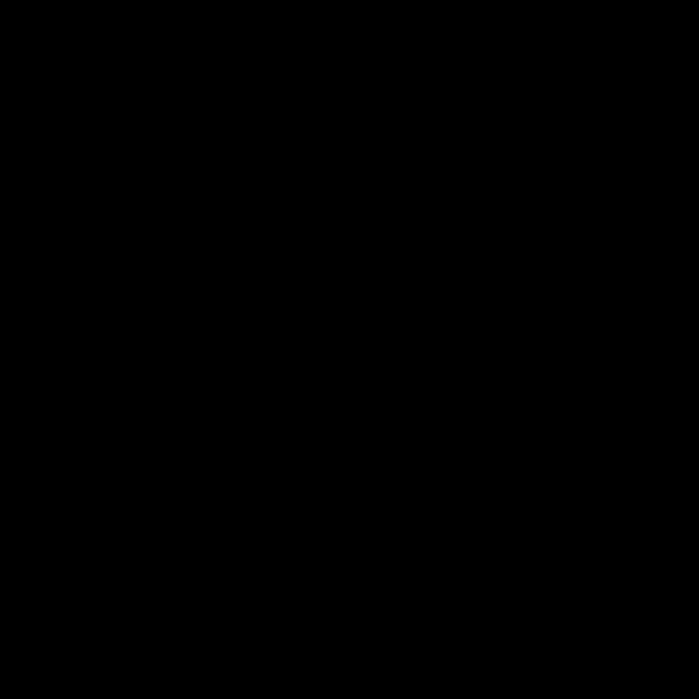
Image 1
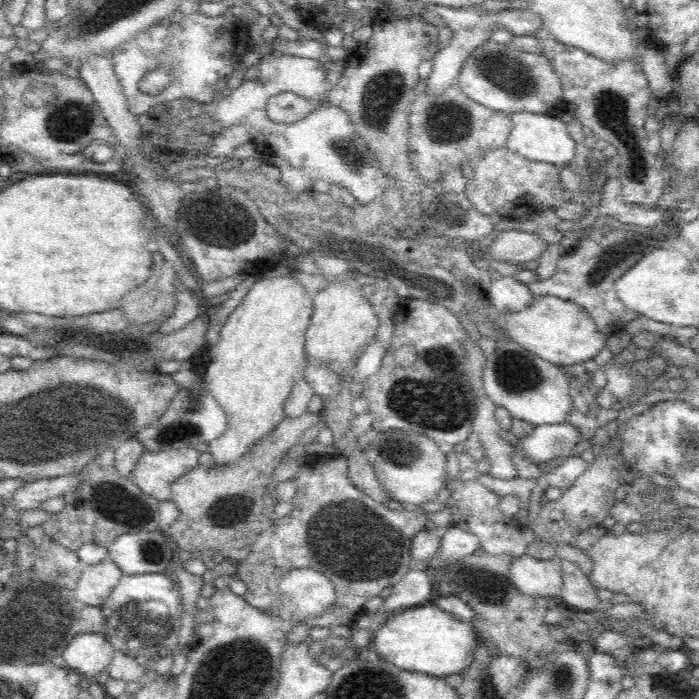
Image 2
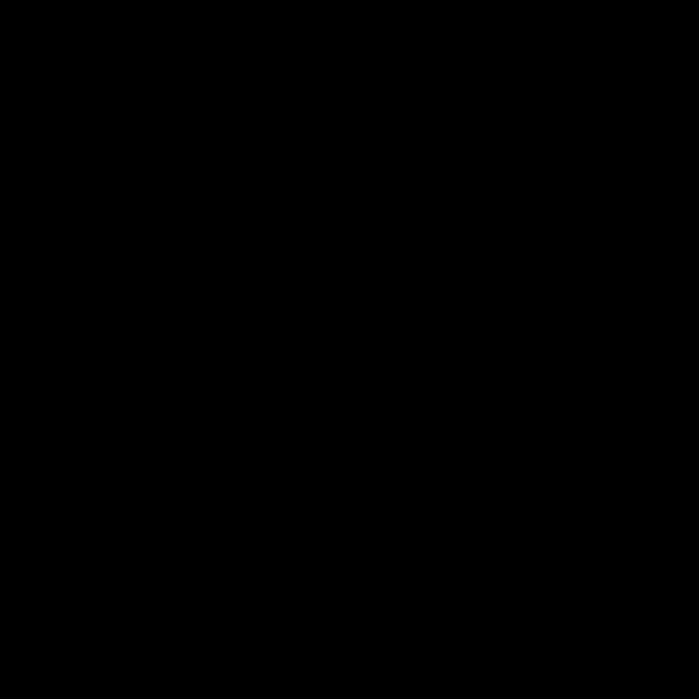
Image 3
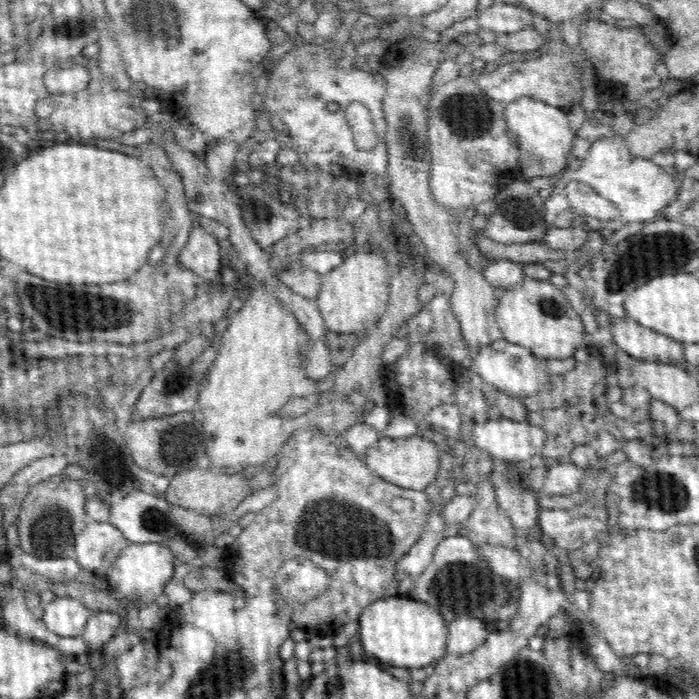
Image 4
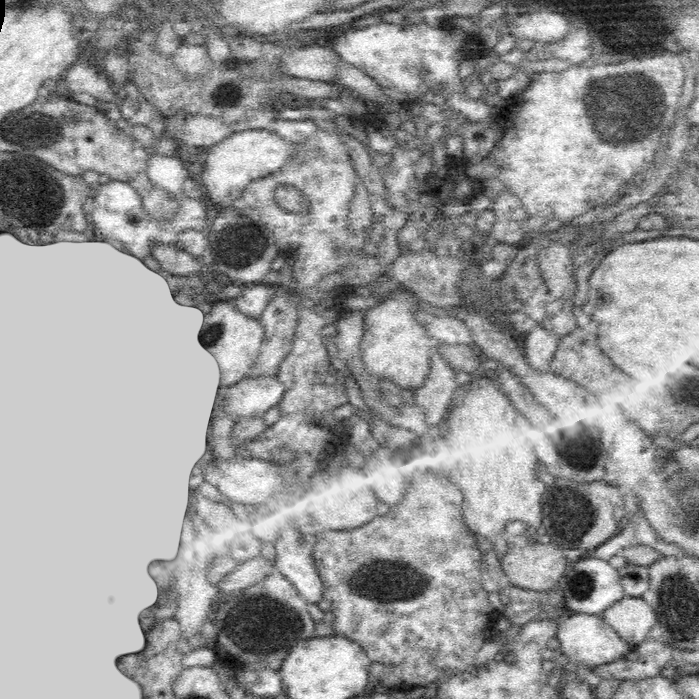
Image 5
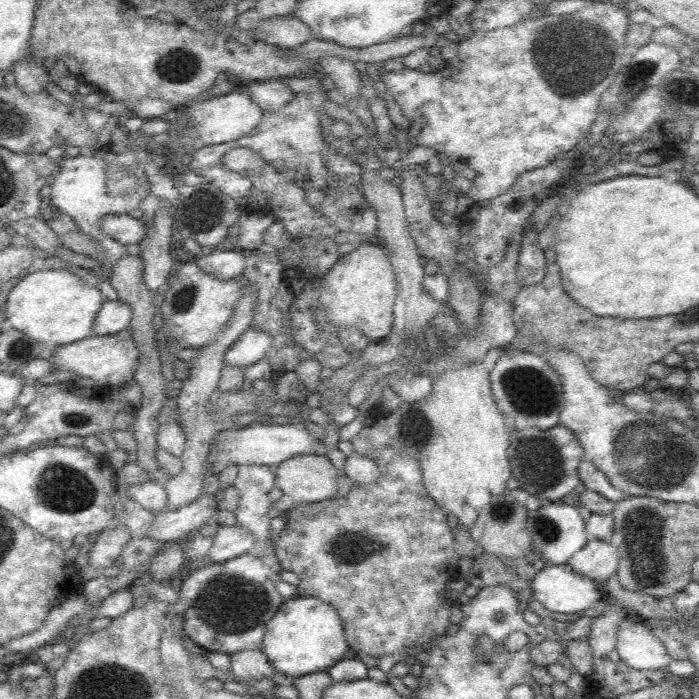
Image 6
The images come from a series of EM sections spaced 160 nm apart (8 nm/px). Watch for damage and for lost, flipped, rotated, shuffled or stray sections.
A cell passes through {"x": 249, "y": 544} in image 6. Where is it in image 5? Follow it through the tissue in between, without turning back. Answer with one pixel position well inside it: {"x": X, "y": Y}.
{"x": 256, "y": 570}

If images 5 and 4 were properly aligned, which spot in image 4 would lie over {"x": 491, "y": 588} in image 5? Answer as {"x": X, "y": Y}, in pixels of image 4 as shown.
{"x": 241, "y": 526}

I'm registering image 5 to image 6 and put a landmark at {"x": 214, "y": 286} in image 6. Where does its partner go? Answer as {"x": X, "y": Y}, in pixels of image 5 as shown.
{"x": 250, "y": 320}

